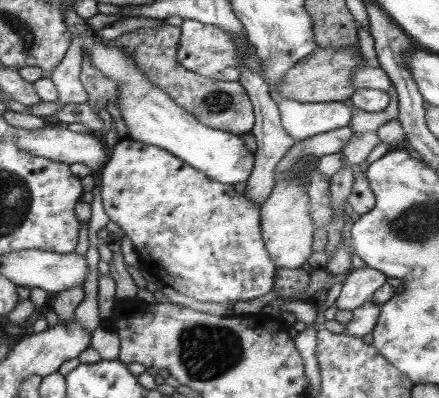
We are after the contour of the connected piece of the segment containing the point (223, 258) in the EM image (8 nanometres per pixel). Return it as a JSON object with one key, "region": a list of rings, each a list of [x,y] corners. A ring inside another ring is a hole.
{"region":[[[126,138],[119,139],[109,151],[108,160],[104,163],[104,168],[100,171],[98,178],[100,178],[98,187],[100,198],[102,198],[104,213],[108,219],[112,221],[112,223],[116,223],[126,237],[130,239],[142,269],[148,273],[148,275],[156,278],[160,283],[163,283],[163,285],[170,287],[172,291],[176,291],[178,295],[191,297],[202,307],[212,302],[230,306],[236,303],[236,301],[256,299],[256,297],[266,295],[266,293],[271,290],[276,269],[269,259],[268,252],[264,247],[265,243],[261,238],[259,209],[256,209],[254,203],[246,201],[246,197],[244,197],[242,193],[236,193],[230,184],[218,183],[206,178],[200,174],[200,171],[196,171],[196,169],[184,164],[180,159],[177,159],[166,150],[148,144],[134,142]]]}

